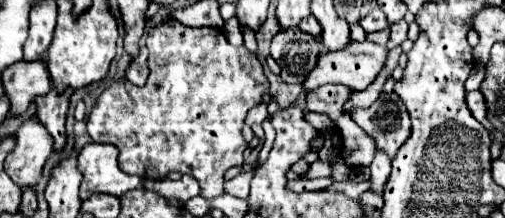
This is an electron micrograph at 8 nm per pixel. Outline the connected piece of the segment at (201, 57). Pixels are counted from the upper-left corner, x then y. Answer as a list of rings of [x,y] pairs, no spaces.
[[[165,21],[155,27],[155,33],[147,33],[147,49],[149,49],[149,79],[143,87],[137,87],[133,83],[129,83],[127,79],[119,79],[115,81],[111,87],[107,87],[99,97],[97,97],[97,103],[95,107],[91,109],[89,117],[87,117],[87,133],[93,137],[93,141],[99,141],[99,143],[111,143],[119,149],[119,167],[125,171],[125,173],[131,173],[131,175],[139,175],[143,179],[163,179],[169,171],[179,171],[179,173],[187,173],[187,175],[193,175],[199,185],[201,185],[201,197],[205,199],[213,199],[217,195],[223,193],[223,175],[229,167],[235,167],[235,165],[243,165],[243,151],[247,149],[247,143],[241,135],[241,127],[243,127],[243,121],[245,121],[245,115],[251,107],[259,105],[261,103],[261,95],[263,91],[269,89],[269,81],[263,73],[263,67],[259,63],[259,59],[249,53],[247,49],[237,49],[233,47],[225,35],[221,35],[221,31],[217,27],[187,27],[177,23],[177,21]]]

